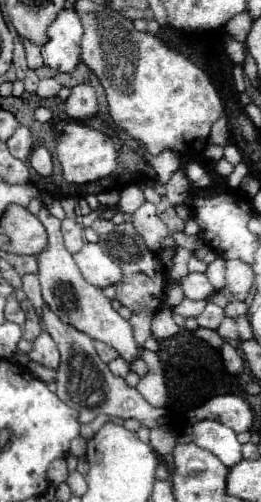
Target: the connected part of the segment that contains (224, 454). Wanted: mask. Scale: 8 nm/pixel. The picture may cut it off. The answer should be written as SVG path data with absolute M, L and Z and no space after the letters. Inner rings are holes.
M200 420L194 424L194 442L216 454L226 466L234 466L242 460L242 444L236 432L216 420Z

